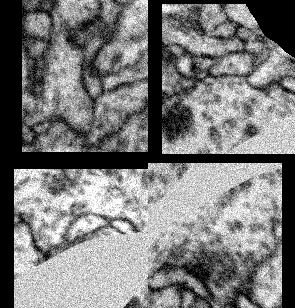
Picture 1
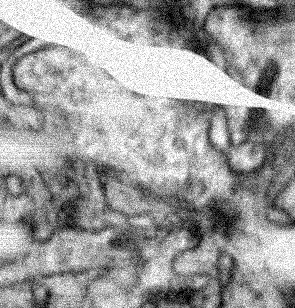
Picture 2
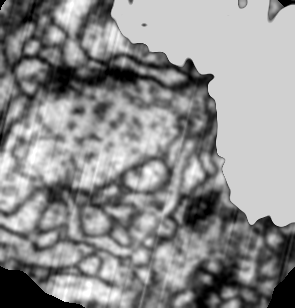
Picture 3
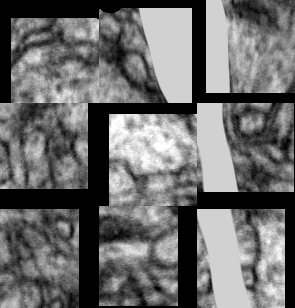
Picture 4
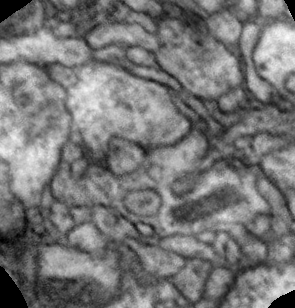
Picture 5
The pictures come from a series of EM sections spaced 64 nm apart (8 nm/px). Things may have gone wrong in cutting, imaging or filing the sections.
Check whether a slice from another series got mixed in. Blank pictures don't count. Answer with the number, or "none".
none

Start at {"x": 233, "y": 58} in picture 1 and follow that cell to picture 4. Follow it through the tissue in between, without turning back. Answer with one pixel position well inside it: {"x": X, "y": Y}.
{"x": 36, "y": 144}

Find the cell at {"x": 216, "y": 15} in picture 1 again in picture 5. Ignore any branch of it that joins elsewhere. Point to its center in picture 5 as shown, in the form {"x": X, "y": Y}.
{"x": 88, "y": 237}

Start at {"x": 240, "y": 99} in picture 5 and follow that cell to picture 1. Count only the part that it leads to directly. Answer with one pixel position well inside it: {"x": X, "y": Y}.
{"x": 89, "y": 222}

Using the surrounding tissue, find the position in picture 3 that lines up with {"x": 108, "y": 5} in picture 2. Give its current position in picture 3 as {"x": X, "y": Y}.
{"x": 8, "y": 111}

